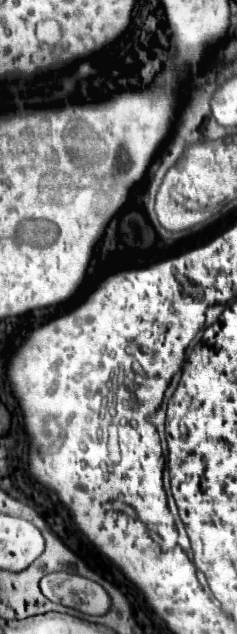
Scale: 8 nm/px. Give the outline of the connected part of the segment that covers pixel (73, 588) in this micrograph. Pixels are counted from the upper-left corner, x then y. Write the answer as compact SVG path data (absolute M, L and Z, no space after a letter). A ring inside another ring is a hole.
M68 572L46 574L40 580L40 590L48 600L80 610L90 616L104 614L110 608L108 592L100 584L78 574Z

